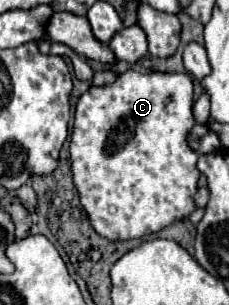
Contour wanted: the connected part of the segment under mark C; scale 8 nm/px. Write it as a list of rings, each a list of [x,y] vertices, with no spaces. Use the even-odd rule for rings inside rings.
[[[127,70],[125,74],[121,74],[113,84],[107,86],[91,86],[77,102],[77,112],[75,112],[75,124],[73,124],[73,134],[71,134],[71,170],[73,170],[73,182],[77,186],[79,192],[79,202],[81,208],[85,210],[89,224],[93,226],[93,230],[107,238],[107,240],[129,240],[129,238],[141,238],[147,234],[155,234],[161,228],[179,222],[179,220],[187,220],[193,212],[195,212],[195,194],[199,188],[199,168],[197,168],[197,160],[199,154],[189,146],[187,138],[191,134],[195,126],[195,118],[193,118],[193,80],[189,74],[167,74],[167,72],[135,72],[135,70]]]

